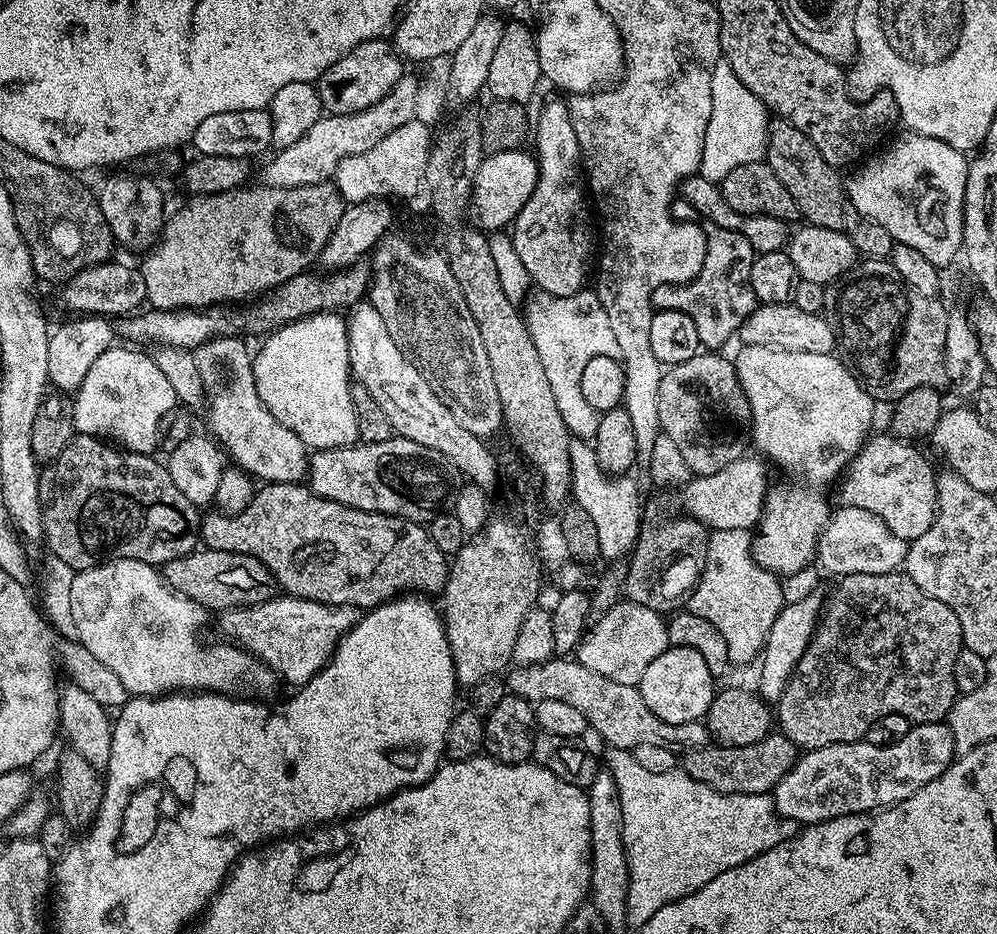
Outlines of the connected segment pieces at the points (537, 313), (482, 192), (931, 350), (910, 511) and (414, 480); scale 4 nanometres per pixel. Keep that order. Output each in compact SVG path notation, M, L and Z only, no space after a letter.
M592 290L575 292L572 296L537 291L527 301L527 308L528 329L534 338L534 346L538 346L538 354L542 354L542 366L546 366L546 378L550 378L550 386L554 386L554 396L558 408L562 410L562 418L573 437L591 441L598 430L601 413L586 402L582 392L582 372L586 370L590 358L619 358L622 354L614 329L610 326L610 318L606 318L606 310Z
M515 148L487 153L480 162L480 169L472 184L470 216L475 227L488 234L507 229L515 221L516 215L530 202L530 196L538 186L539 177L540 166L531 151Z
M888 258L861 259L851 269L847 280L848 285L841 290L840 301L836 304L835 319L838 321L838 332L843 343L845 340L852 347L850 367L873 401L895 402L902 398L902 394L918 390L918 386L943 389L946 373L942 359L942 312L940 316L937 301L933 297L918 294L918 290L911 288L902 274L894 270L891 259Z
M891 434L880 436L877 440L869 439L852 463L848 465L838 484L840 496L844 499L841 501L845 505L870 510L872 514L882 518L886 522L886 526L890 526L890 530L894 530L894 534L898 534L905 542L922 538L922 534L926 534L926 530L930 530L936 517L936 477L938 472L937 469L932 469L931 462L916 448L919 447L915 443L897 440Z
M393 435L392 439L386 442L357 442L346 444L343 448L321 448L313 451L308 461L306 484L315 496L342 502L358 510L400 516L403 520L427 522L445 511L454 496L454 488L452 492L452 484L448 481L443 467L445 468L445 465L441 457L437 456L434 450L418 442L410 442L405 436Z

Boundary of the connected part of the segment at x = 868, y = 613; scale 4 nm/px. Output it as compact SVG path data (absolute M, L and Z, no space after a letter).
M903 570L886 574L850 574L839 577L835 583L836 589L833 590L832 597L830 595L827 597L826 607L823 609L820 623L816 625L816 632L812 636L811 642L806 646L798 666L788 679L786 690L781 694L779 700L775 701L774 720L779 731L790 742L796 744L800 750L811 750L822 746L854 744L863 741L868 735L870 726L874 726L874 722L878 722L878 718L883 718L886 714L902 714L906 718L910 718L913 725L939 724L947 721L948 712L954 706L958 695L954 682L954 662L965 647L958 614L954 614L954 610L950 610L950 606L946 606L946 602L938 602L938 598L926 594Z

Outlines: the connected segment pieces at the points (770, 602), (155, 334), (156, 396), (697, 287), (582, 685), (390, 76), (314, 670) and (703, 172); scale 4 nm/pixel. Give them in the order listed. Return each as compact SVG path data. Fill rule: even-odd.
M735 528L734 530L715 530L708 537L708 557L700 581L696 589L688 597L687 611L698 614L698 618L706 618L706 622L714 622L718 626L722 638L730 646L730 658L733 665L748 664L763 653L764 644L768 641L770 628L774 620L785 606L781 577L775 572L766 570L752 557L752 542L754 536L749 529Z
M357 262L349 268L333 271L328 276L315 276L311 270L305 270L285 284L279 284L267 293L266 298L245 303L235 312L232 306L209 306L203 310L182 308L174 312L144 310L139 314L121 319L118 332L125 341L136 346L163 346L166 348L186 348L195 350L216 336L260 336L271 334L287 324L303 322L317 314L328 314L333 310L348 310L353 304L365 299L370 288L370 268L367 263Z
M114 346L106 350L106 354L102 354L102 358L94 362L94 366L90 366L90 371L86 374L86 382L82 382L82 386L74 393L72 417L76 423L77 433L81 436L103 438L129 452L152 454L157 451L155 448L158 448L162 440L160 423L163 422L164 415L178 404L174 386L166 382L166 374L158 370L158 366L147 351L137 350L132 346L120 347Z
M708 224L706 231L708 249L702 270L686 284L658 286L652 295L652 307L656 310L682 310L682 314L690 314L698 326L701 345L708 350L720 350L731 336L739 333L748 316L758 307L750 278L758 254L740 232L726 230L717 224Z
M553 658L541 664L513 667L507 673L506 688L511 695L533 702L557 700L574 706L574 710L582 710L589 729L593 733L596 731L605 740L605 745L614 748L631 750L638 746L663 746L671 752L685 754L710 744L707 723L698 720L677 724L662 722L662 718L642 702L639 687L610 682L610 678L602 678L602 674L582 666L576 658Z
M384 38L360 43L323 72L317 81L317 92L323 111L329 115L345 116L360 113L389 95L404 75L403 59L396 48Z
M277 594L261 604L230 608L219 613L220 628L228 635L225 637L245 652L251 652L257 660L267 664L283 683L285 680L291 686L307 684L310 678L317 676L328 665L340 640L359 622L361 615L361 609L352 608L348 604L323 604L287 594Z
M722 58L712 71L712 109L710 122L706 126L704 156L700 159L699 176L719 182L738 166L763 161L768 150L769 127L768 109L758 97L750 94L750 90L746 90L746 86L742 86L730 62Z

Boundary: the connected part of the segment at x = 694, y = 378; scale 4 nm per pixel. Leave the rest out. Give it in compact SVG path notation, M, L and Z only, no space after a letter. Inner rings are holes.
M701 354L690 358L690 362L671 365L662 378L662 386L658 388L658 418L663 435L676 443L678 451L686 457L686 466L690 466L693 477L718 474L718 470L730 466L730 462L741 460L750 448L750 402L742 390L735 363L720 355L724 354Z

